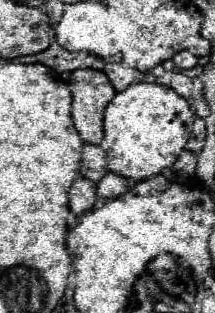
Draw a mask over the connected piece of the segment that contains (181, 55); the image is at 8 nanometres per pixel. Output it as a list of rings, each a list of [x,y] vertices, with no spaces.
[[[178,51],[178,55],[174,55],[172,59],[176,63],[178,69],[186,71],[186,69],[194,69],[198,65],[198,57],[194,57],[190,51]]]

